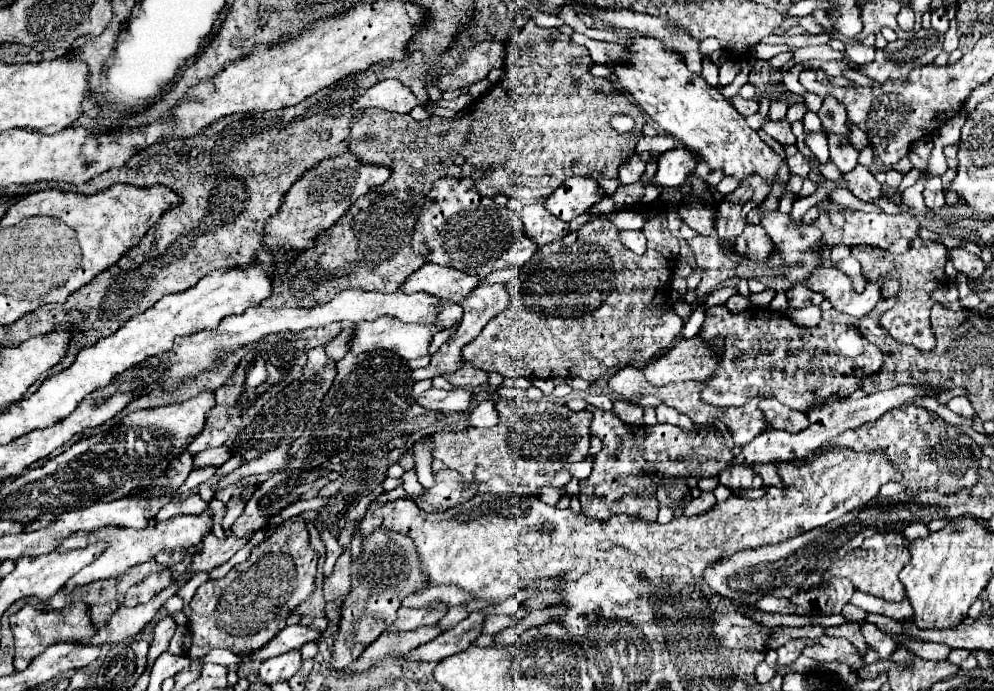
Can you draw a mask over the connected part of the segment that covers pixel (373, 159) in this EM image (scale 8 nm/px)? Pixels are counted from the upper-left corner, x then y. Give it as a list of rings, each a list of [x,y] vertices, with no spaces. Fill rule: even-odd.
[[[552,34],[552,40],[554,42],[548,42],[548,46],[540,46],[538,40],[534,46],[524,46],[522,44],[522,54],[520,58],[512,64],[512,66],[506,66],[506,80],[498,82],[496,86],[492,86],[488,90],[488,94],[484,94],[482,98],[476,98],[474,104],[470,104],[468,108],[462,110],[462,116],[458,118],[440,118],[440,116],[430,116],[422,122],[416,122],[412,120],[408,114],[394,114],[394,112],[386,112],[386,110],[376,110],[376,108],[370,108],[370,110],[364,110],[362,118],[358,122],[354,122],[352,130],[350,130],[350,144],[348,144],[348,152],[354,154],[358,158],[358,162],[362,164],[372,164],[372,166],[386,166],[392,170],[388,182],[384,182],[382,186],[376,186],[374,190],[370,190],[368,194],[364,194],[362,198],[358,198],[354,202],[354,206],[350,206],[350,210],[334,224],[330,226],[330,230],[326,230],[326,234],[320,234],[318,240],[314,240],[314,248],[308,248],[308,250],[302,250],[302,252],[286,252],[286,250],[280,250],[280,256],[278,256],[278,270],[274,274],[274,280],[272,280],[272,296],[266,298],[262,302],[262,306],[286,306],[286,308],[314,308],[318,304],[324,304],[328,300],[332,300],[336,294],[340,294],[342,290],[346,288],[360,288],[360,290],[378,290],[378,292],[396,292],[400,290],[402,282],[406,282],[406,278],[410,274],[414,274],[414,270],[418,270],[420,266],[424,266],[428,260],[422,256],[422,254],[414,254],[412,250],[412,234],[414,234],[414,226],[420,218],[420,212],[422,212],[422,202],[426,200],[426,194],[432,190],[432,184],[438,180],[438,178],[444,178],[446,174],[450,178],[474,178],[474,184],[476,184],[476,190],[486,196],[486,198],[494,198],[498,194],[504,194],[508,198],[524,198],[524,200],[536,200],[536,198],[548,198],[566,178],[570,176],[584,176],[584,178],[592,178],[592,180],[600,180],[600,178],[616,178],[616,170],[618,166],[630,156],[634,154],[634,148],[636,148],[636,142],[640,140],[642,136],[642,128],[646,124],[644,120],[644,114],[642,110],[624,94],[620,92],[612,82],[604,80],[604,78],[594,78],[590,74],[590,66],[592,66],[592,58],[586,54],[586,48],[584,46],[578,46],[574,42],[568,40],[568,36],[562,36],[562,34]],[[614,114],[626,114],[626,116],[632,116],[636,120],[636,130],[630,132],[630,134],[618,134],[614,132],[610,126],[608,126],[608,120],[610,116]],[[460,150],[460,154],[466,158],[466,166],[454,166],[450,164],[450,156],[456,154]],[[286,256],[296,256],[294,260],[286,262]]]

